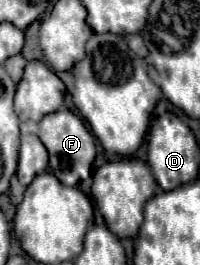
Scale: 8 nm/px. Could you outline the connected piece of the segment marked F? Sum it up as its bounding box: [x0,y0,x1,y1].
[38,109,96,187]

